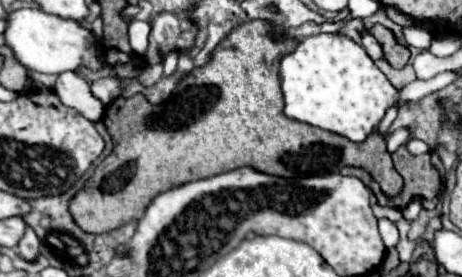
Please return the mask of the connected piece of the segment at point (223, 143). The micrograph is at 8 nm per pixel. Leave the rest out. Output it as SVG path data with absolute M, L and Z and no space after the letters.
M246 21L234 27L212 51L210 61L204 67L192 69L178 81L178 91L172 99L162 105L152 105L142 93L132 97L116 97L102 115L102 121L114 141L112 153L94 169L94 175L84 181L82 189L70 199L68 211L80 229L86 233L108 233L128 221L142 219L150 201L172 187L184 185L188 181L206 179L240 167L252 167L260 173L270 173L274 177L310 177L336 173L344 165L366 169L382 187L388 197L402 191L402 177L392 165L386 151L386 139L372 133L364 143L346 141L336 133L326 133L324 129L314 129L312 125L298 123L282 115L282 91L278 77L278 61L284 53L292 51L296 41L274 41L270 35L270 25L266 21Z

